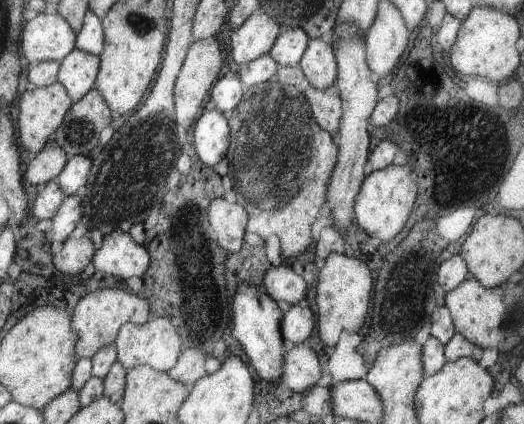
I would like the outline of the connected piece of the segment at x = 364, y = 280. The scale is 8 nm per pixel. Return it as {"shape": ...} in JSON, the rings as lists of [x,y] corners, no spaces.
{"shape":[[[331,253],[327,259],[321,263],[323,267],[319,269],[319,281],[317,281],[317,297],[315,301],[319,303],[319,321],[317,321],[317,331],[319,339],[327,347],[335,347],[341,339],[341,335],[355,335],[359,327],[363,325],[365,313],[367,313],[367,303],[369,303],[369,293],[371,293],[371,277],[369,269],[365,267],[363,261],[351,259]]]}

